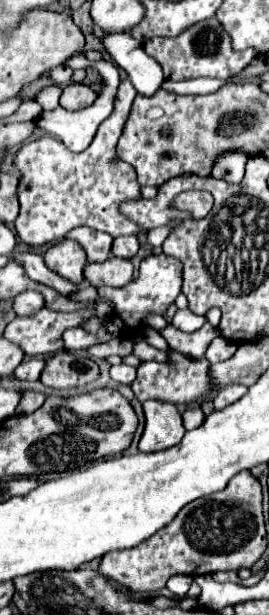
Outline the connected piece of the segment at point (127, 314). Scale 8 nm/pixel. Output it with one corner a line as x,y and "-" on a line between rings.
159,254
159,256
149,256
141,262
141,272
139,278
129,282
123,288
111,288
111,286
101,286
99,294
107,298
109,302
115,304
113,320
123,328
123,332
129,336
131,332
137,332
149,312
165,312
169,304
175,302
175,298
181,292
181,262
173,256

